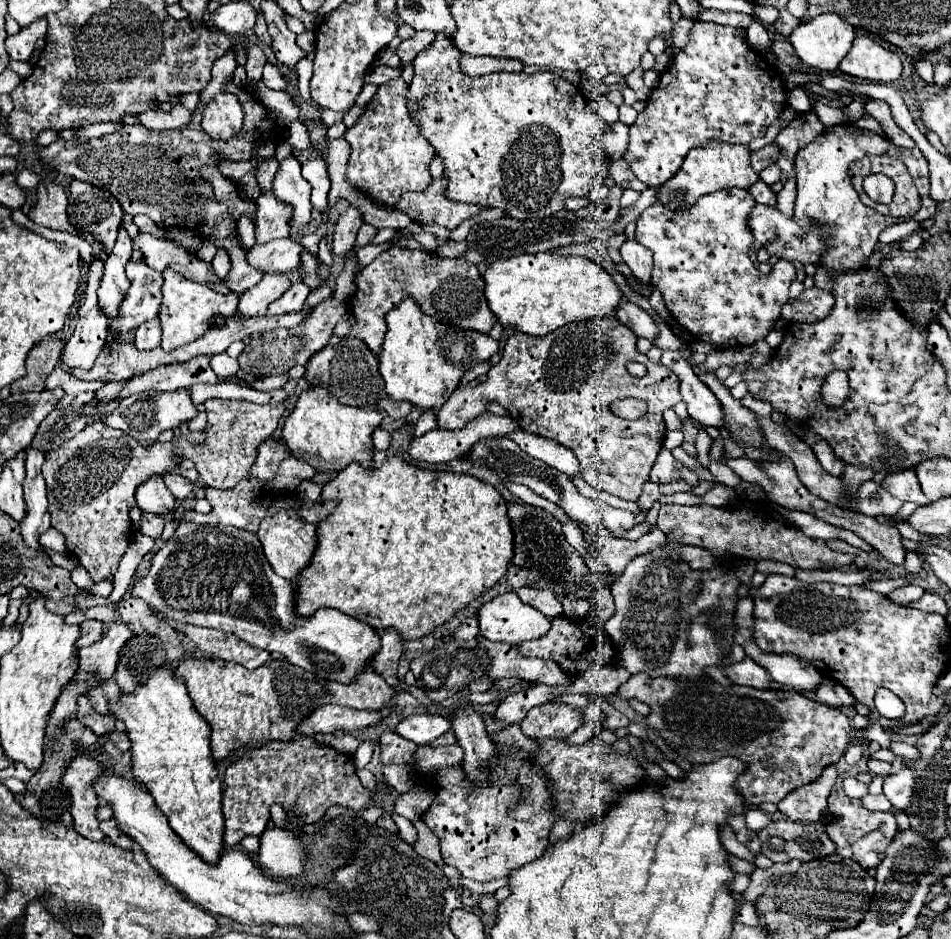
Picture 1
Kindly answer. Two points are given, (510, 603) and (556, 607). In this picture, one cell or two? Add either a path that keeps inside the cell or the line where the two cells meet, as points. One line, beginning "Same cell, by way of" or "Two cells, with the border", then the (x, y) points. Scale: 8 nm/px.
Two cells, with the border (517, 593), (524, 604), (533, 606), (552, 621)

